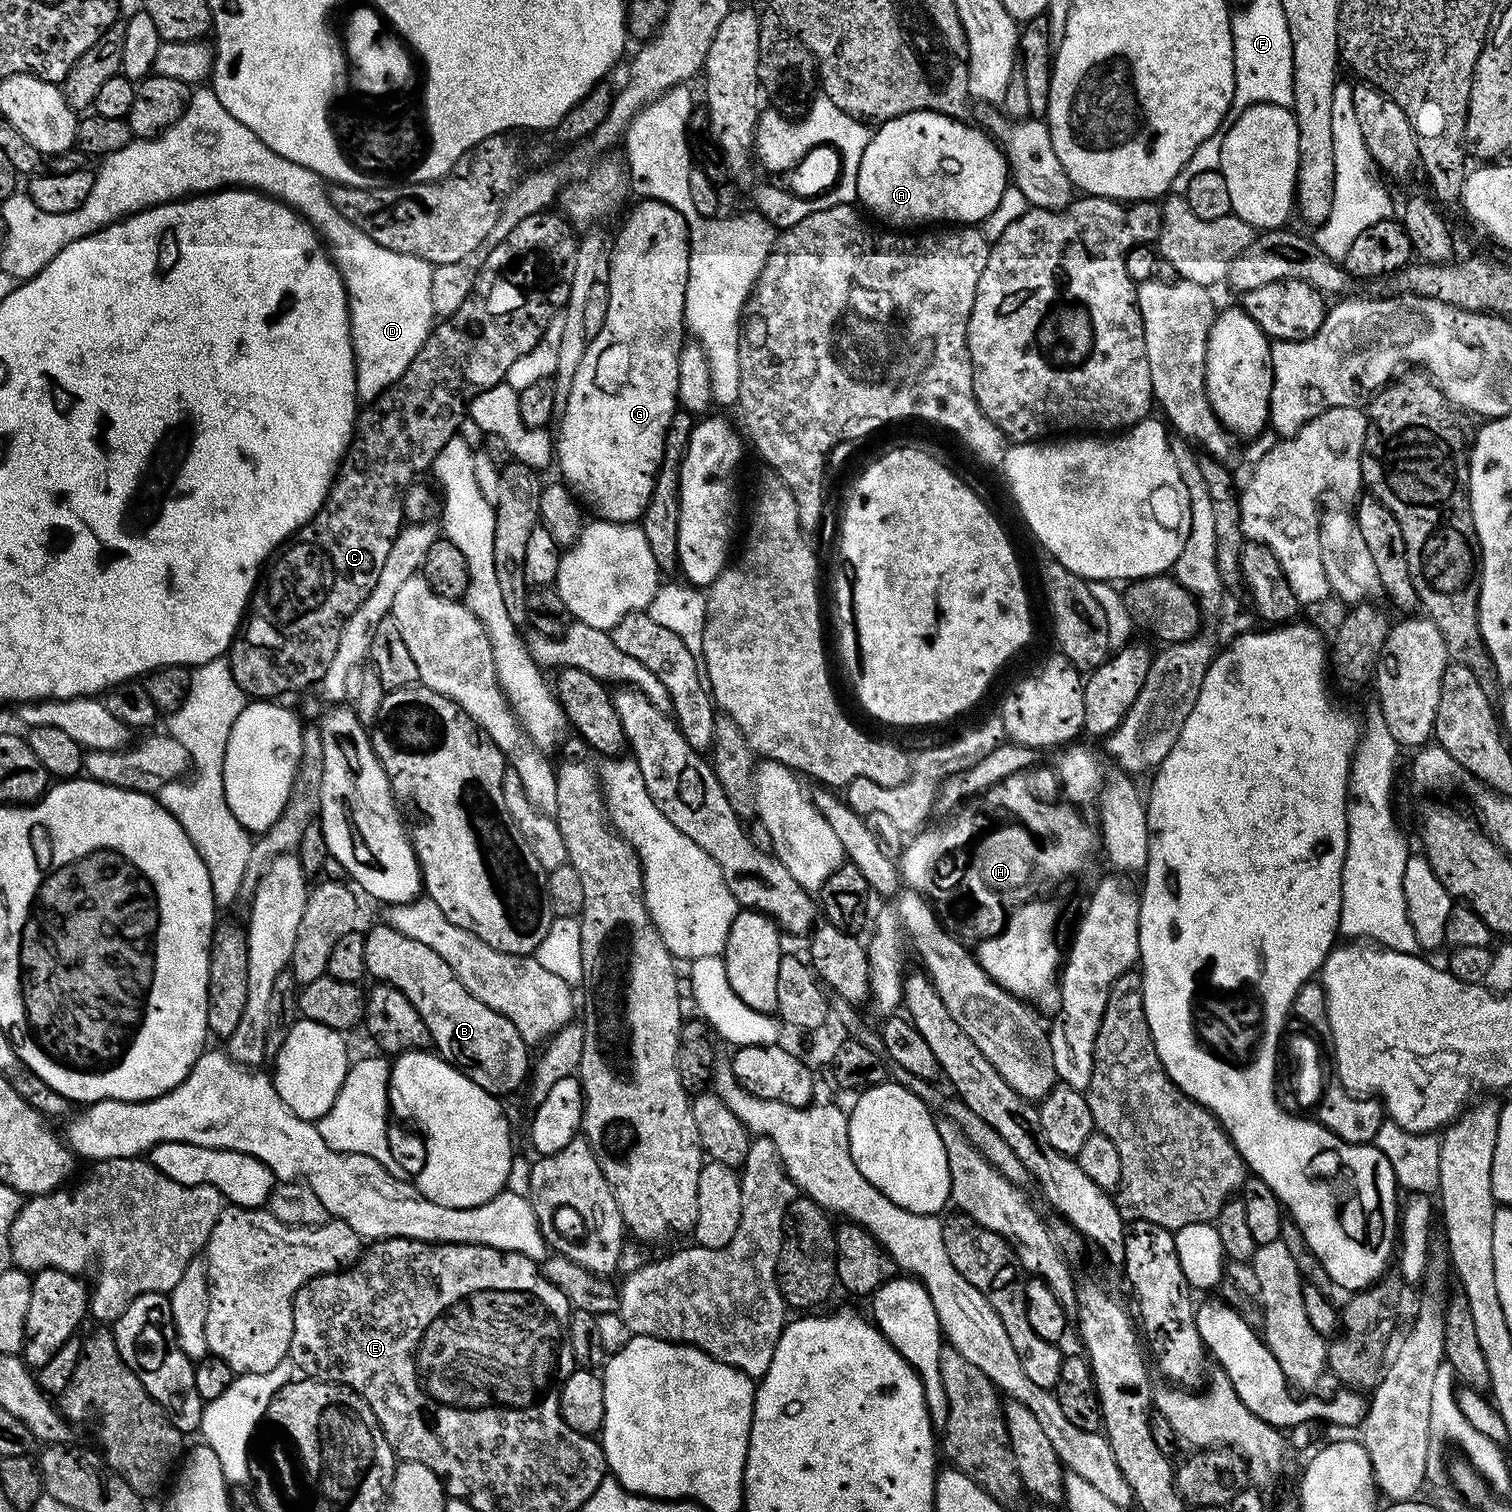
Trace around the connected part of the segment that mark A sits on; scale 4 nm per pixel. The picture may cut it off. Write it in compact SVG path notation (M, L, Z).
M911 112L910 114L902 114L898 118L894 118L893 120L885 120L883 123L879 125L880 128L871 133L868 138L868 144L864 148L864 153L862 154L860 160L859 160L859 168L856 171L855 177L854 177L854 196L857 196L858 199L861 200L862 203L865 204L866 207L869 208L870 211L873 212L876 216L881 216L884 220L889 220L889 225L892 226L900 226L896 224L928 224L931 222L931 220L956 220L952 221L955 222L957 225L960 226L976 226L979 225L981 222L983 222L987 216L994 210L996 206L998 206L999 199L1002 198L1003 191L1006 190L1008 185L1010 185L1010 173L1009 173L1009 166L1008 161L1005 159L1004 152L1001 151L1001 147L997 144L997 141L992 138L992 136L988 135L983 128L973 126L971 123L965 122L963 119L957 118L955 116L943 116L942 114L938 114L937 112Z

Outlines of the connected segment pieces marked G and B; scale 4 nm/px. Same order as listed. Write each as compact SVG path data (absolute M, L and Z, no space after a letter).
M645 200L639 201L640 205L629 214L624 220L624 225L620 228L620 233L616 236L616 241L611 241L610 244L610 255L606 260L606 272L608 268L608 277L606 277L606 283L608 286L608 309L606 310L606 322L602 322L602 330L598 330L596 336L591 337L587 341L587 348L585 354L582 355L582 362L579 363L578 371L575 373L573 386L570 390L568 401L566 402L565 412L559 419L560 422L560 434L559 432L554 438L554 452L558 457L558 464L560 460L560 472L562 475L563 483L567 484L572 489L573 493L578 497L581 505L590 507L596 511L595 515L602 520L609 520L615 524L631 524L639 521L644 515L646 506L650 502L650 494L654 490L654 482L656 481L656 474L660 471L660 463L664 457L664 443L666 442L666 436L668 434L668 427L670 422L674 418L674 414L678 410L678 401L676 395L678 394L678 362L680 361L680 351L684 349L686 343L686 325L684 323L684 307L686 306L686 286L688 285L688 275L690 274L690 246L688 245L688 227L686 226L686 218L682 218L682 214L678 214L678 210L674 210L674 206L670 206L666 202L661 200Z
M377 922L372 929L367 929L364 932L364 941L366 942L367 975L373 976L371 978L373 981L389 984L402 990L402 994L410 998L410 1006L414 1006L414 1010L422 1014L422 1022L426 1022L426 1030L430 1030L430 1038L435 1051L449 1064L459 1068L462 1074L466 1074L470 1082L478 1082L478 1086L482 1086L482 1090L486 1090L490 1095L504 1098L507 1092L514 1091L523 1080L525 1083L529 1079L530 1045L524 1041L522 1034L514 1026L514 1022L490 1010L486 1002L478 1002L478 998L474 998L474 994L470 994L470 990L462 986L454 970L450 970L450 966L442 962L442 958L434 954L430 946L422 946L422 942L414 938L406 938L406 934L394 930L389 924L383 922Z

